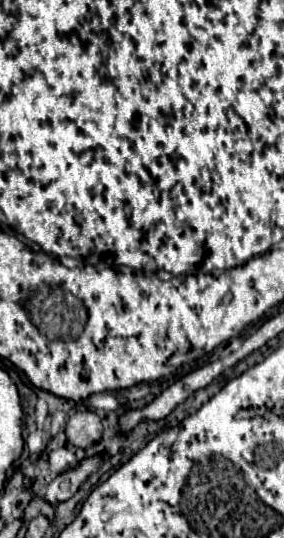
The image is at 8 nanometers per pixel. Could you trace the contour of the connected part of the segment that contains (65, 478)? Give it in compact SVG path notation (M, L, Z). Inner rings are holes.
M90 457L90 459L84 459L76 469L70 469L62 475L58 475L50 485L48 485L48 491L46 491L46 499L50 503L60 503L60 501L66 501L70 499L78 487L88 479L88 475L102 463L100 457Z

